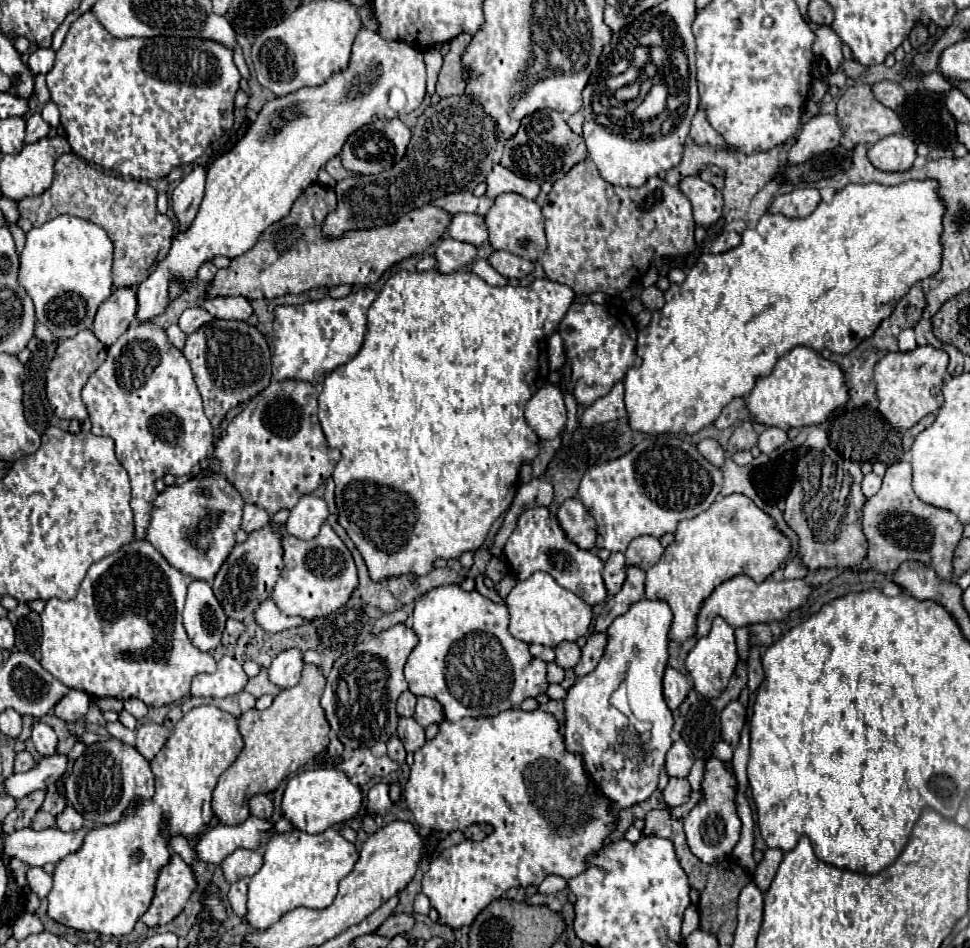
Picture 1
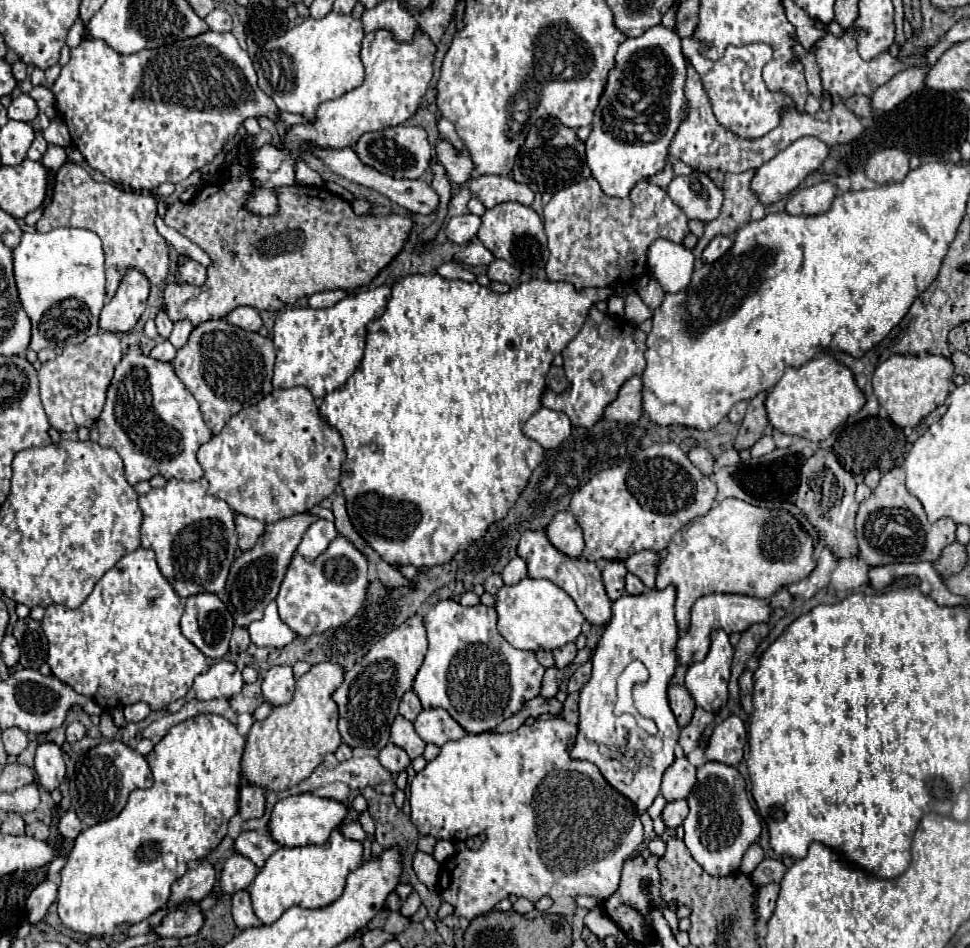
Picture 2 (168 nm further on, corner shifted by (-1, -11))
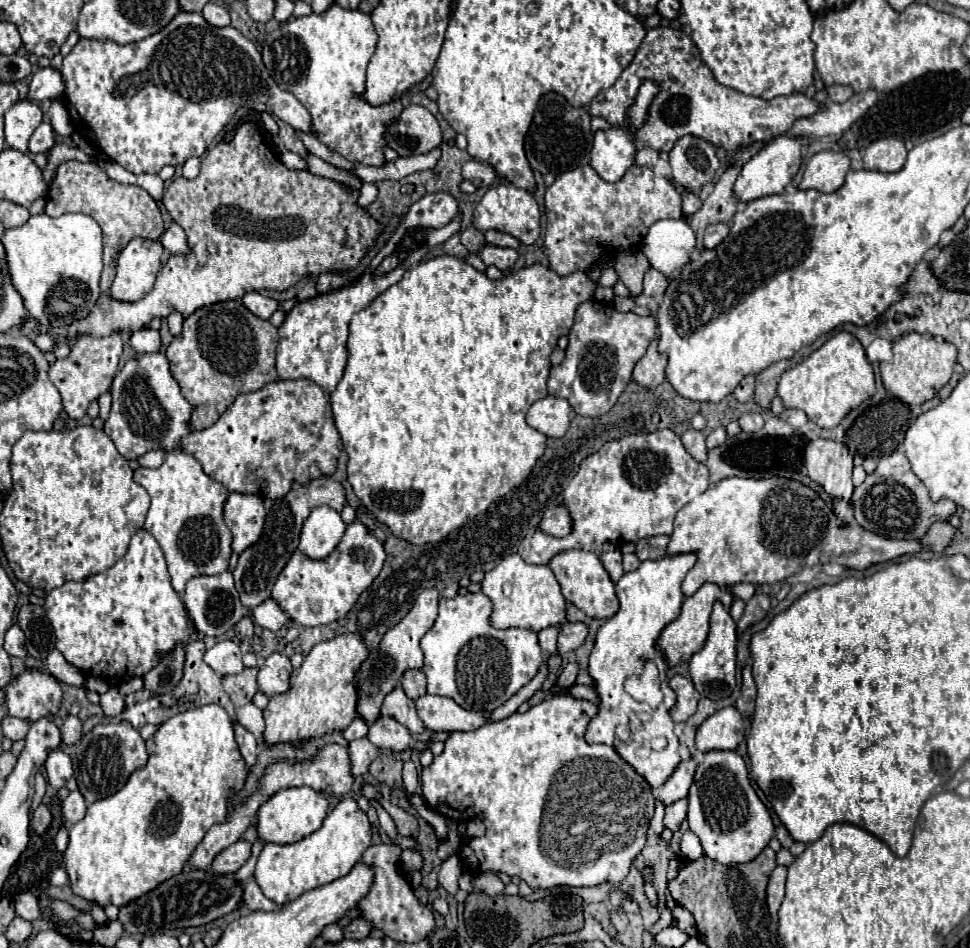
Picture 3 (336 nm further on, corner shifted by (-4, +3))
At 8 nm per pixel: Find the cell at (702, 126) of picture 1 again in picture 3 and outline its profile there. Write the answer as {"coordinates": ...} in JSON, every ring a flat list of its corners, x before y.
{"coordinates":[[658,26,648,30,636,52,634,62,622,72,620,80,616,80,612,88,600,92,590,102,590,116,600,116,612,126,622,124,626,118,626,108,632,104,640,80,644,78,658,80,660,92,650,108,648,124,644,124,636,138,644,140,648,146,660,152,670,152,672,146,686,134,702,138,712,146,720,146,726,152,736,152,756,142,768,142,776,136,782,136,790,132,796,120,810,118,822,110,822,104,802,92,764,100,756,96,746,96,720,84,714,78,712,70,702,62,698,48,688,34,684,34,682,30]]}

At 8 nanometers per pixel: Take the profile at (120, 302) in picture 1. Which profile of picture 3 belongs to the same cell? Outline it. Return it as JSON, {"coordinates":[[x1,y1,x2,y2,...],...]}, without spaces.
{"coordinates":[[136,238,118,256,116,278,110,298,120,302,138,302,154,286,164,248,160,242]]}

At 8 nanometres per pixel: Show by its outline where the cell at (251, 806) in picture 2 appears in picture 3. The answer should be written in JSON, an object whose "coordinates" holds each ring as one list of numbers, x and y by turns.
{"coordinates":[[238,722,234,724,234,730,236,730,236,742,240,746,240,752,242,752,242,758,246,760,246,766,254,766,256,760,258,760,258,746,256,746,256,738,244,730]]}

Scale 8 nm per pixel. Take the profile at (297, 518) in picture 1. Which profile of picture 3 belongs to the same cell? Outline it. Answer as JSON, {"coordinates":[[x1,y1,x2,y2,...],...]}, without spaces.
{"coordinates":[[330,506,314,508,302,526,298,548,308,558,314,558,314,560,326,558,340,542,344,530,346,530,346,524,342,522,336,510,332,510]]}

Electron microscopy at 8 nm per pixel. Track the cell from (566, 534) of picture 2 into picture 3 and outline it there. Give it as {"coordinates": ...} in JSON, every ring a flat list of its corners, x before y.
{"coordinates":[[564,504,550,508,540,522,540,530,544,530,550,536,556,536,556,538,568,536,572,532,572,516,570,516,568,508]]}

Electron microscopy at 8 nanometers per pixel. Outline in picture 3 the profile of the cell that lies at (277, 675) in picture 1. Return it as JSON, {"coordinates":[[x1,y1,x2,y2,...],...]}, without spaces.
{"coordinates":[[270,654,264,666,258,672,258,686,266,696,284,694,290,688,290,674,292,674,290,658,284,654]]}

